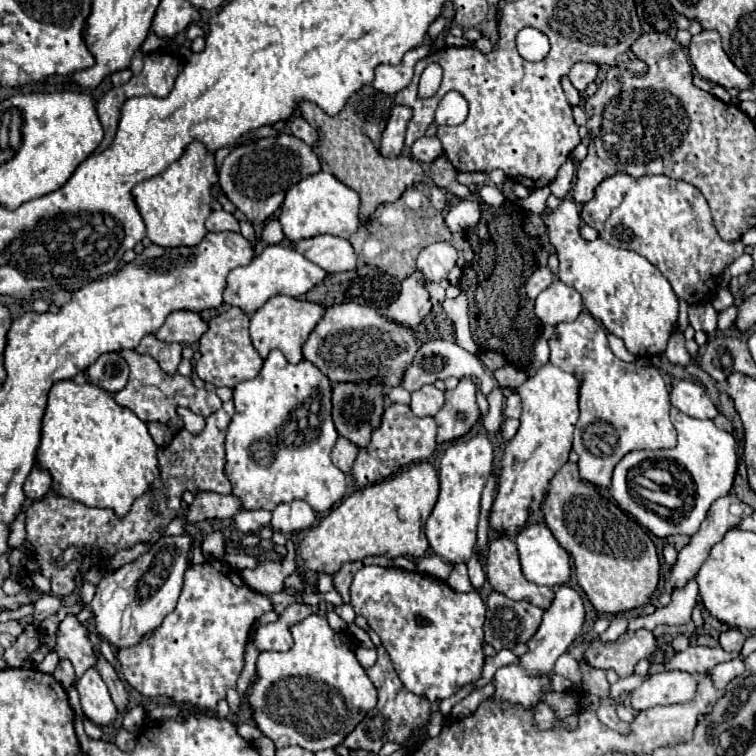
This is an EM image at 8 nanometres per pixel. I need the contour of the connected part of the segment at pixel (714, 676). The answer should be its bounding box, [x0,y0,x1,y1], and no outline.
[706,658,744,688]

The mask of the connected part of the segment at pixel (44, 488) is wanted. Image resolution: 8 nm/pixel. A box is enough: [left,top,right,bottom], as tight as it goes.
[24,464,52,500]

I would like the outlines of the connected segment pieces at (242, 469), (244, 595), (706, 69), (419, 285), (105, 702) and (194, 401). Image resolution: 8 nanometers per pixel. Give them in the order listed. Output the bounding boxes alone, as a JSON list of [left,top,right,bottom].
[[226,350,346,514],[118,560,272,716],[688,30,754,90],[386,268,430,328],[76,668,118,726],[114,350,223,434]]

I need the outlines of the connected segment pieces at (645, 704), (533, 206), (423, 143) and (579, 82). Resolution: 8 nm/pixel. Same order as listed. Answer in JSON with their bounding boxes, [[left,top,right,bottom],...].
[[630,670,696,712],[520,188,548,214],[412,136,442,164],[568,62,598,92]]

